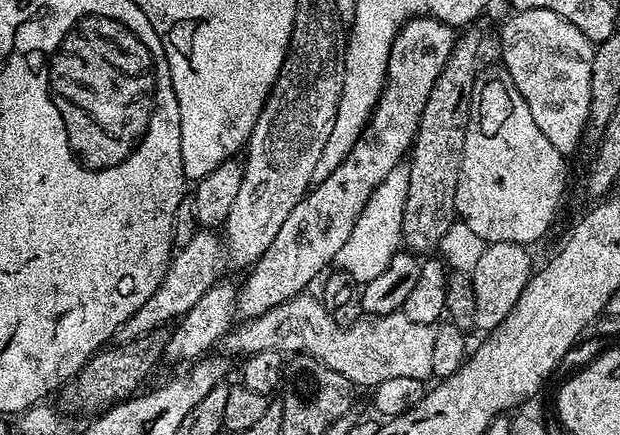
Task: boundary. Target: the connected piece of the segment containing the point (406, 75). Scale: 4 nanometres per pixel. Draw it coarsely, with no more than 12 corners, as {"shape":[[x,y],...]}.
{"shape":[[412,18],[351,152],[246,273],[248,320],[336,263],[374,188],[412,150],[454,27]]}

